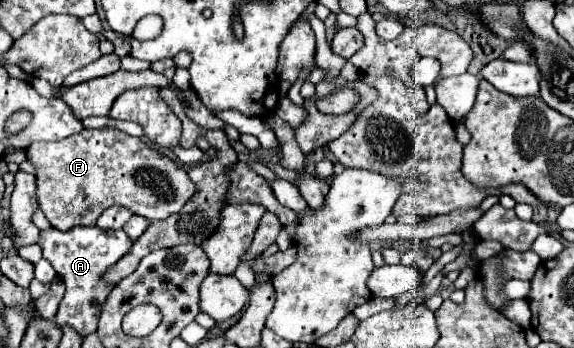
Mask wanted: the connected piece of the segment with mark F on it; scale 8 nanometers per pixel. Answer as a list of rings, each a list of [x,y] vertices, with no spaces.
[[[115,127],[101,129],[83,129],[81,133],[67,137],[61,143],[33,143],[27,149],[27,159],[37,169],[37,201],[45,217],[53,227],[67,231],[77,225],[95,225],[97,217],[111,205],[123,205],[131,209],[135,215],[147,217],[151,221],[167,219],[177,213],[189,197],[195,193],[195,185],[191,183],[187,171],[179,167],[169,157],[161,155],[157,149],[149,147],[139,137],[131,137],[125,131]]]

